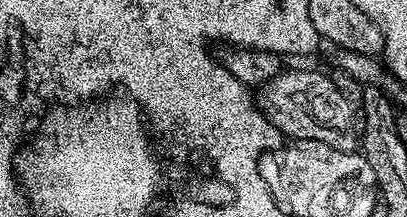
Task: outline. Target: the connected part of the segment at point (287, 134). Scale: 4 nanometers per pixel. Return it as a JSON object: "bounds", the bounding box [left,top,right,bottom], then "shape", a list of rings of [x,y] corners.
{"bounds":[258,69,358,153],"shape":[[[300,69],[297,73],[281,71],[274,79],[259,86],[258,104],[266,119],[270,119],[285,138],[314,139],[326,143],[326,147],[347,153],[357,148],[358,121],[352,118],[354,106],[346,103],[342,91],[334,87],[327,72],[315,73],[312,69]]]}

